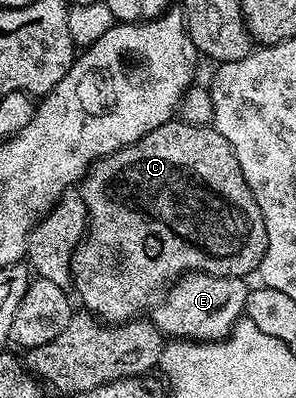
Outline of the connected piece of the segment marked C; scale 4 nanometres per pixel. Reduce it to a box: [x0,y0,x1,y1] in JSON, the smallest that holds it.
[71,119,267,325]

